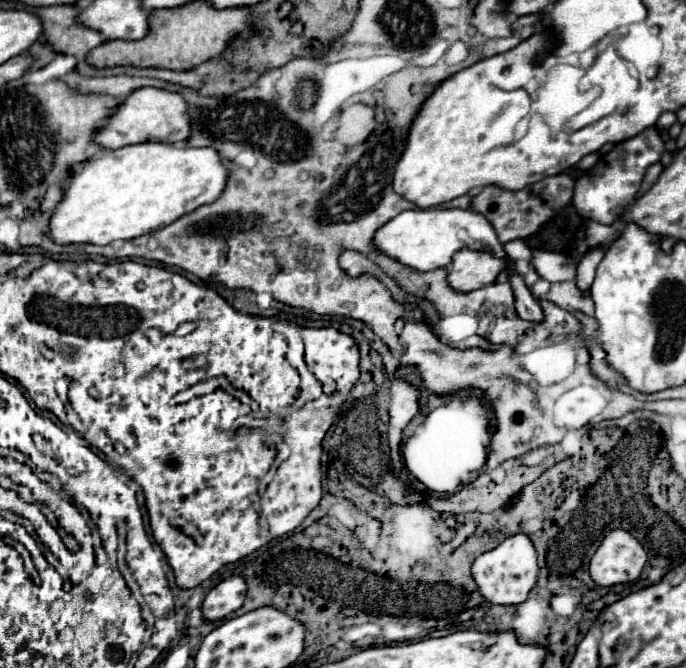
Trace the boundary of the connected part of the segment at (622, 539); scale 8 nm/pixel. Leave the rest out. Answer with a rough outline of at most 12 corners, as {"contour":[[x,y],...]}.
{"contour":[[611,529],[591,559],[601,585],[633,583],[647,561],[643,545]]}

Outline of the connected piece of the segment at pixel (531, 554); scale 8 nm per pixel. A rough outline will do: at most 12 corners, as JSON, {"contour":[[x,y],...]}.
{"contour":[[525,533],[479,555],[473,577],[493,605],[519,605],[537,581]]}

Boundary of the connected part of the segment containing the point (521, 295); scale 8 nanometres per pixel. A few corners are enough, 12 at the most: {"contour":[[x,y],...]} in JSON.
{"contour":[[515,273],[515,307],[521,319],[541,321],[543,311]]}

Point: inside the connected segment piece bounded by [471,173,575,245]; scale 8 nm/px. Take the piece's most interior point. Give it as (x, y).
(515, 214)

